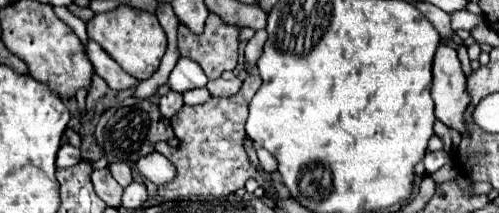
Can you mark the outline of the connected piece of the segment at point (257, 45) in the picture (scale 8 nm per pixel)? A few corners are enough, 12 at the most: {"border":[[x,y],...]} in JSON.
{"border":[[257,30],[245,46],[245,58],[255,66],[261,56],[267,32]]}

